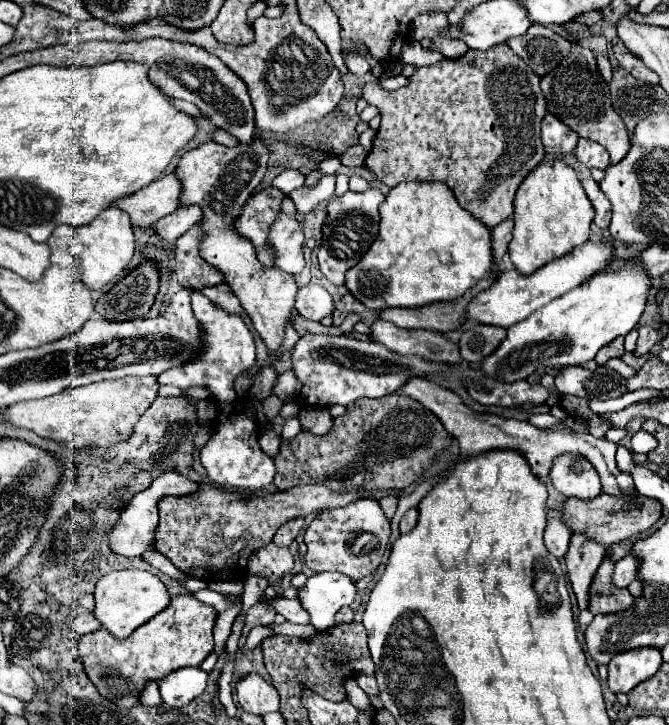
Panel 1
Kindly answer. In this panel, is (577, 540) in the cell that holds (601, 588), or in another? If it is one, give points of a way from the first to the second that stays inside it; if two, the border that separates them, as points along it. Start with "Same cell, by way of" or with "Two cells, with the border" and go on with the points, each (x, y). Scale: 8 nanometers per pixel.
Two cells, with the border (589, 609), (589, 590), (591, 584), (593, 583), (593, 578), (595, 577), (595, 574), (597, 573), (599, 566), (601, 566), (603, 560), (607, 557)

